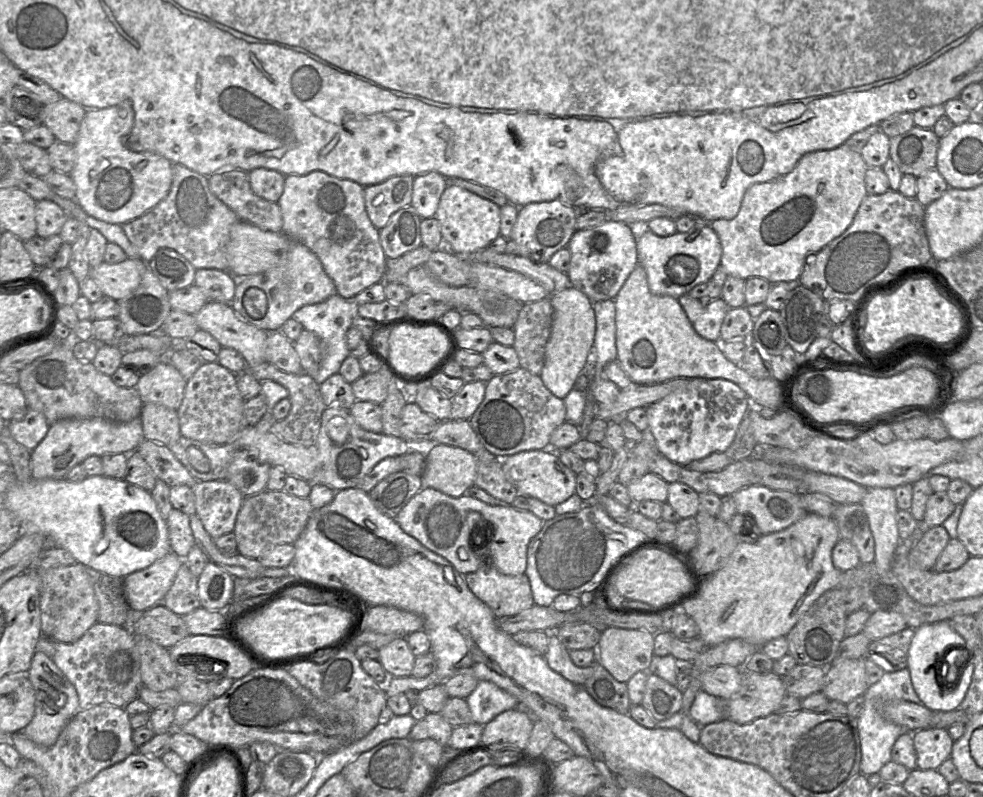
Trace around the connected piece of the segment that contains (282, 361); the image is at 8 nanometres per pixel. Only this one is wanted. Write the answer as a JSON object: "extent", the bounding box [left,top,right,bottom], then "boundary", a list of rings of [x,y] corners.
{"extent":[266,331,302,373],"boundary":[[[281,331],[268,332],[266,362],[287,373],[302,373],[300,359],[294,349],[293,342],[288,340]]]}

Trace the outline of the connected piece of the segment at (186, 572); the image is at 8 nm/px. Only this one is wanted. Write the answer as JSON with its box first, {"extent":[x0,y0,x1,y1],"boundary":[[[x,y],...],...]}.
{"extent":[162,563,201,616],"boundary":[[[183,563],[162,604],[179,616],[184,616],[201,607],[198,598],[198,577]]]}

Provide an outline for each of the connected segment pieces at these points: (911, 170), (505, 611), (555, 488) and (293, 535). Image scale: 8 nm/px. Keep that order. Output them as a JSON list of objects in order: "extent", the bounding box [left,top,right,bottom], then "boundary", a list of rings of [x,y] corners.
[{"extent":[889,126,940,177],"boundary":[[[913,126],[909,131],[889,139],[890,159],[903,175],[919,177],[936,169],[940,138],[931,128]]]},{"extent":[464,565,534,618],"boundary":[[[484,565],[464,576],[472,593],[485,603],[496,618],[512,617],[534,605],[528,577],[508,576]]]},{"extent":[501,449,577,506],"boundary":[[[552,449],[529,450],[501,459],[501,467],[507,480],[516,487],[518,495],[537,498],[556,506],[576,493],[577,474],[565,466]]]},{"extent":[233,489,313,559],"boundary":[[[265,489],[244,497],[233,531],[239,554],[259,559],[279,544],[294,544],[304,531],[313,510],[308,498],[299,498],[283,490]]]}]

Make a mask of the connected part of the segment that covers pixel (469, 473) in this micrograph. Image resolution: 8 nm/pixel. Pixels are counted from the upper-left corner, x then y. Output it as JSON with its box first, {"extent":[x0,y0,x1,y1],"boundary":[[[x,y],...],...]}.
{"extent":[423,444,477,498],"boundary":[[[431,444],[426,449],[423,485],[453,498],[466,495],[474,486],[477,461],[474,454],[458,447]]]}

